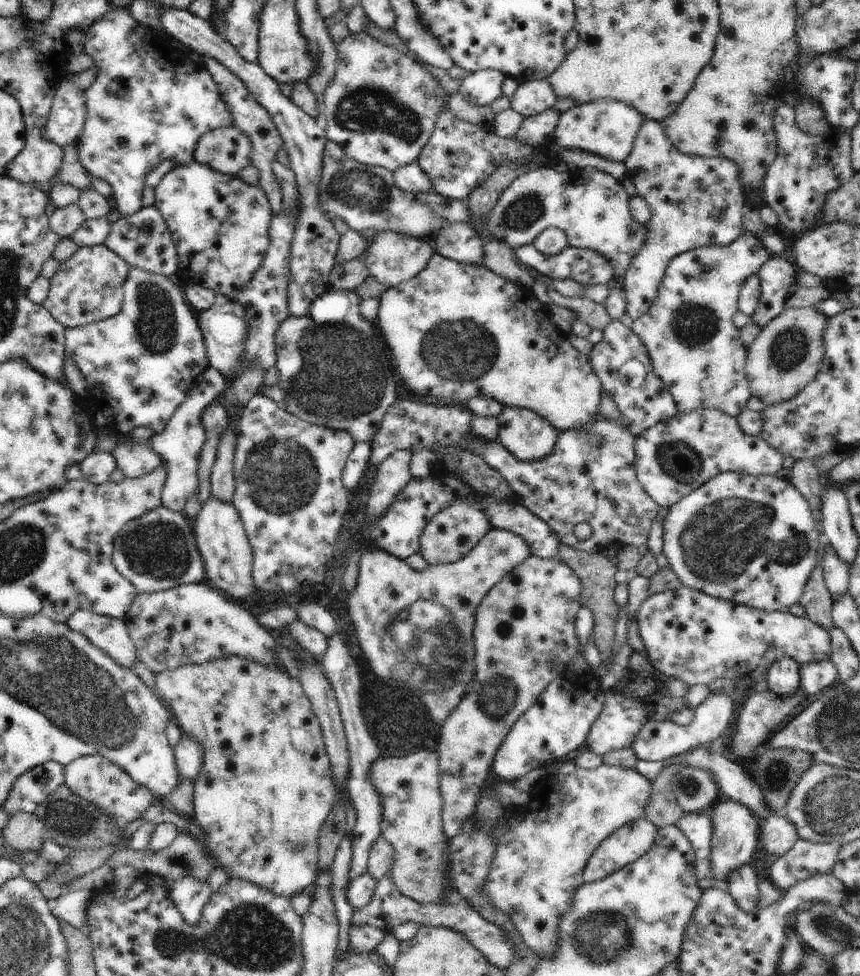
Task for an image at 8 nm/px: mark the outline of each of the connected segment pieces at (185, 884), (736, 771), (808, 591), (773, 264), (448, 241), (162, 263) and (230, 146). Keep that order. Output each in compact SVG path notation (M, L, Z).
M184 876L171 886L171 900L182 914L184 920L192 926L198 926L204 904L208 902L212 888L204 880L194 880L192 876Z
M699 746L696 752L688 754L685 762L680 765L706 769L715 774L721 795L747 806L761 822L772 814L760 786L750 776L750 772L731 756L714 754L714 752L708 752L703 746Z
M820 540L820 546L818 546L818 556L816 556L816 566L810 574L810 580L806 582L804 586L804 594L802 594L802 605L806 610L807 617L814 622L824 626L826 630L830 630L833 627L832 620L832 605L833 600L828 592L826 581L824 578L824 553L827 543L824 540Z
M778 256L767 260L758 271L760 274L760 300L750 316L751 322L763 329L783 310L784 303L794 291L798 268Z
M444 221L444 226L438 234L431 239L435 247L435 252L440 253L442 256L462 262L462 264L474 264L474 266L484 265L484 244L481 236L476 230L468 228L466 222L456 222L456 224L450 224L450 222Z
M142 207L140 212L136 212L132 216L121 217L111 223L107 235L108 238L102 244L122 258L128 266L167 277L177 274L178 253L174 240L172 240L172 233L168 230L162 214L156 210L156 207Z
M233 125L206 132L196 142L193 158L222 174L237 175L250 166L252 142L250 138Z

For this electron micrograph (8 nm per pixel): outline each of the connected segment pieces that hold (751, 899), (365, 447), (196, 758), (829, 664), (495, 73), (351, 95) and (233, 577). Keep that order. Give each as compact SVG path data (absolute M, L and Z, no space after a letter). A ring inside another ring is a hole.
M749 864L734 870L728 880L725 881L724 889L728 891L736 904L744 910L744 912L752 912L757 910L758 900L760 900L760 892L758 892L759 879L756 872Z
M357 442L348 455L346 466L342 471L342 484L352 493L360 488L370 462L372 444Z
M181 734L180 742L173 750L180 781L195 781L198 778L198 774L200 774L200 770L202 770L202 760L204 760L202 746L196 740L192 740L190 736Z
M831 661L813 662L800 665L801 688L808 694L818 696L820 692L827 691L836 685L838 672L836 665Z
M484 69L469 75L462 80L458 94L467 102L478 106L490 106L501 96L502 82L507 76L500 70Z
M366 31L352 33L336 48L336 76L320 99L321 111L327 122L325 133L328 140L338 144L342 152L359 163L381 166L390 172L416 161L434 132L438 115L448 110L448 92L434 78L434 74L415 62L410 54L378 42Z
M211 496L191 520L195 539L205 564L205 581L234 600L243 600L256 592L252 578L253 552L238 510L232 502L220 502Z

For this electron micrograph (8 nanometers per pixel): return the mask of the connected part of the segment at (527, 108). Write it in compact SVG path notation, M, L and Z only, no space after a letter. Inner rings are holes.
M548 79L519 83L510 97L510 106L525 117L542 114L556 104L557 96Z

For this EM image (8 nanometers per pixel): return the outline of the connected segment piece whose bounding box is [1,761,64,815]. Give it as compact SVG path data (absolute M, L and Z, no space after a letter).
M48 761L22 773L1 807L10 815L22 810L34 813L40 802L64 785L63 770L64 766L59 762Z

